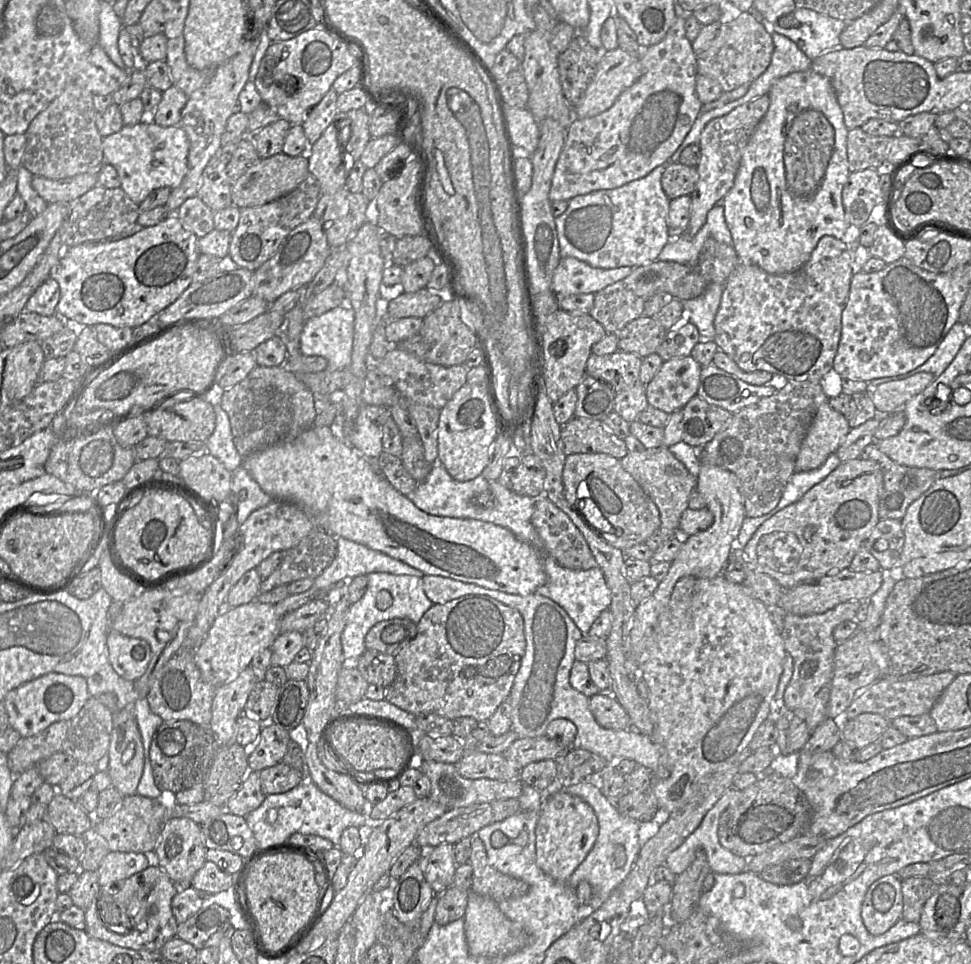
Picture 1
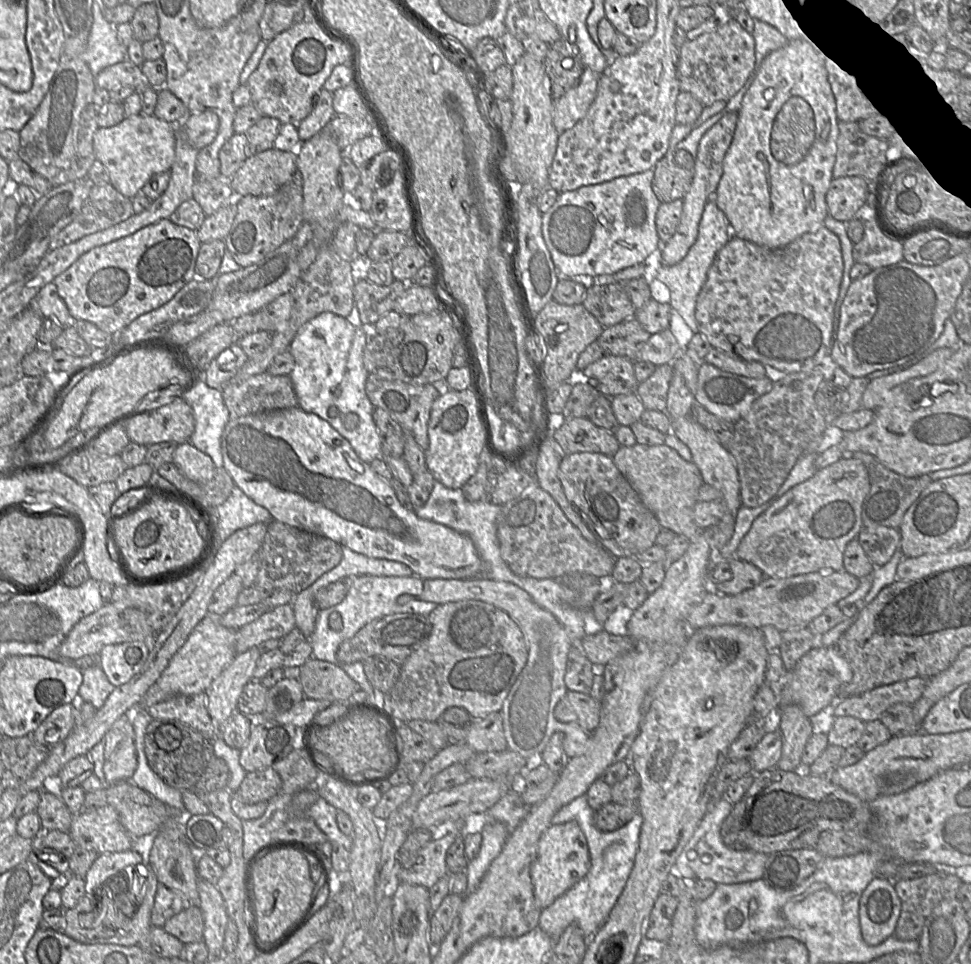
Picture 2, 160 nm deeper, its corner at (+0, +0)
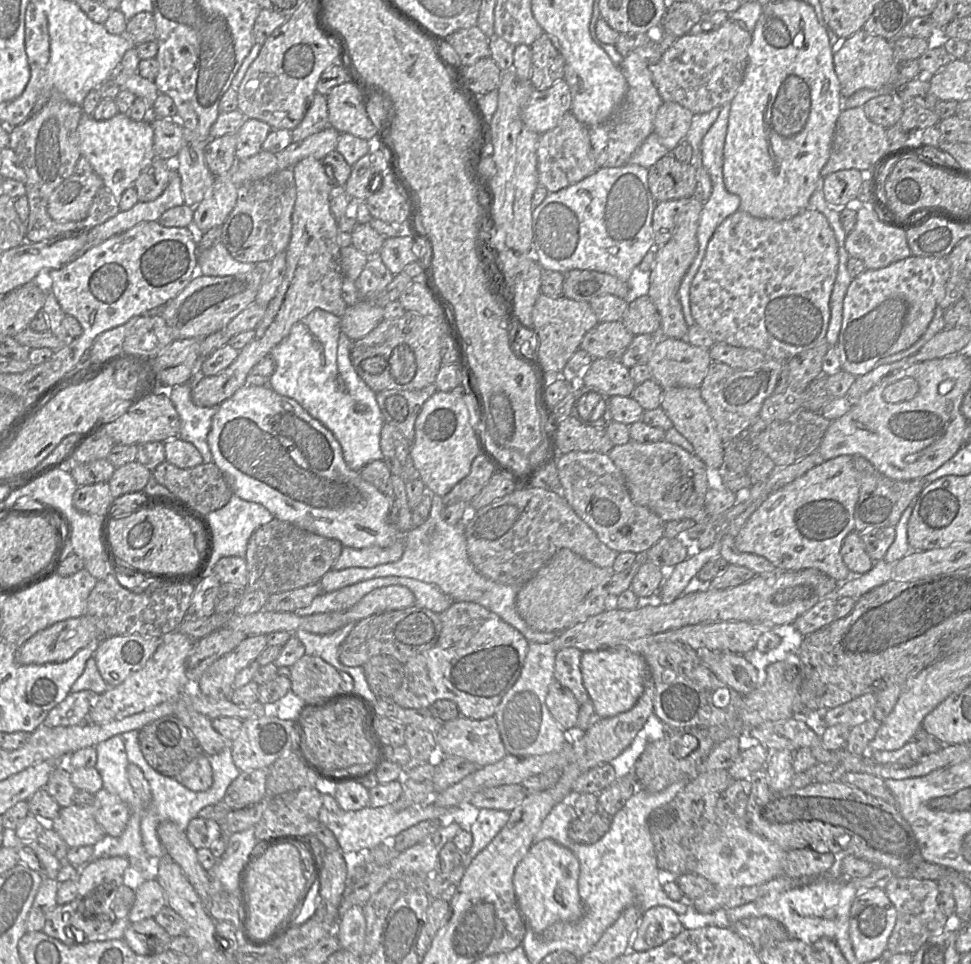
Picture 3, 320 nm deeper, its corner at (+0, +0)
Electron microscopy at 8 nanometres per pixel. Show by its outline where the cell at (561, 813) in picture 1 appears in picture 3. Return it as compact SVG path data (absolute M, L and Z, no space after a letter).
M545 839L531 846L517 865L513 876L518 907L528 928L540 935L556 922L576 922L582 917L579 873L579 861L570 849L552 839Z

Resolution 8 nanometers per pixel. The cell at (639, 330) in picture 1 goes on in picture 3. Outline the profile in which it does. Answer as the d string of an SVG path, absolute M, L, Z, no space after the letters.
M622 321L599 322L585 334L579 349L587 351L594 359L620 360L634 336Z

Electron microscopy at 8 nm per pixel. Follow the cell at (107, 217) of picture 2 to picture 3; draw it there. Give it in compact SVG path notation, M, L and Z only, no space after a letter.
M53 93L38 113L29 117L22 124L9 128L9 148L16 154L27 176L24 183L29 203L26 242L37 243L88 231L120 212L119 201L104 186L96 193L88 215L82 221L57 222L47 212L50 195L64 180L74 174L76 163L82 157L77 128L83 116L81 105L71 104L60 94Z

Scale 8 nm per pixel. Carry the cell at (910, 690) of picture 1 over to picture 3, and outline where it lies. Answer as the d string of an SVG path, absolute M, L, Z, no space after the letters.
M868 693L848 703L824 711L826 727L844 724L850 728L874 718L876 694Z

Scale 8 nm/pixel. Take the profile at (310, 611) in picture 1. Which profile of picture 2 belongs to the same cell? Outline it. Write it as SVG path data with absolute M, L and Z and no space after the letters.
M292 605L275 607L255 621L236 630L236 652L237 654L243 653L269 639L282 639L295 627Z

